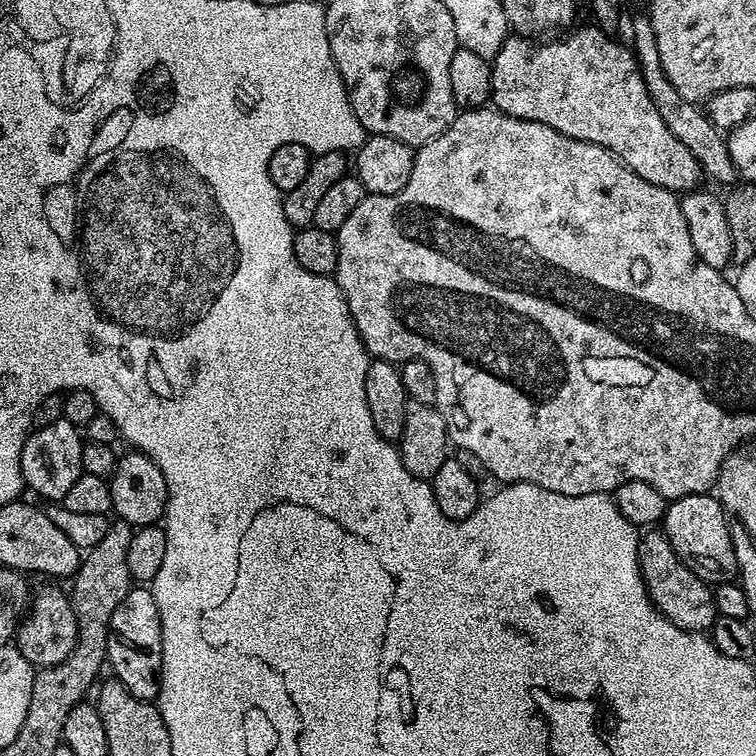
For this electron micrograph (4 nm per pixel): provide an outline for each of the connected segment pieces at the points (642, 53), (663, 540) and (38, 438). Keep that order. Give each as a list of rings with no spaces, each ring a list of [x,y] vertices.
[[[646,18],[636,20],[632,24],[632,40],[630,44],[639,63],[639,70],[646,84],[647,93],[650,94],[654,108],[662,117],[662,122],[666,123],[674,138],[694,154],[694,158],[700,164],[701,173],[708,176],[716,184],[728,184],[732,186],[737,183],[738,173],[734,162],[730,158],[728,141],[721,129],[716,128],[709,122],[707,115],[693,101],[686,100],[678,94],[673,84],[666,78],[665,71],[662,70],[661,58],[658,56],[657,40],[654,38],[651,21]]]
[[[648,530],[643,533],[640,542],[640,574],[644,585],[648,587],[648,596],[661,614],[674,621],[679,628],[687,632],[704,632],[711,629],[718,615],[713,589],[707,580],[698,578],[674,554],[668,537],[660,530]]]
[[[63,418],[51,422],[50,426],[45,428],[29,431],[20,455],[20,473],[25,485],[29,489],[33,488],[42,499],[52,500],[48,502],[63,501],[70,486],[74,486],[74,482],[78,482],[78,478],[84,472],[82,466],[84,446],[81,429],[75,428]]]

